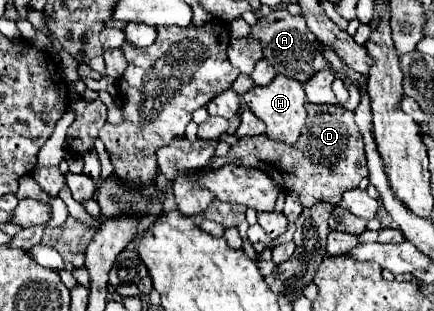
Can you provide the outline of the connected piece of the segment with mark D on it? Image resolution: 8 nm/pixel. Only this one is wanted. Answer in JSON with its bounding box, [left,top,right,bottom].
[208,102,368,210]

